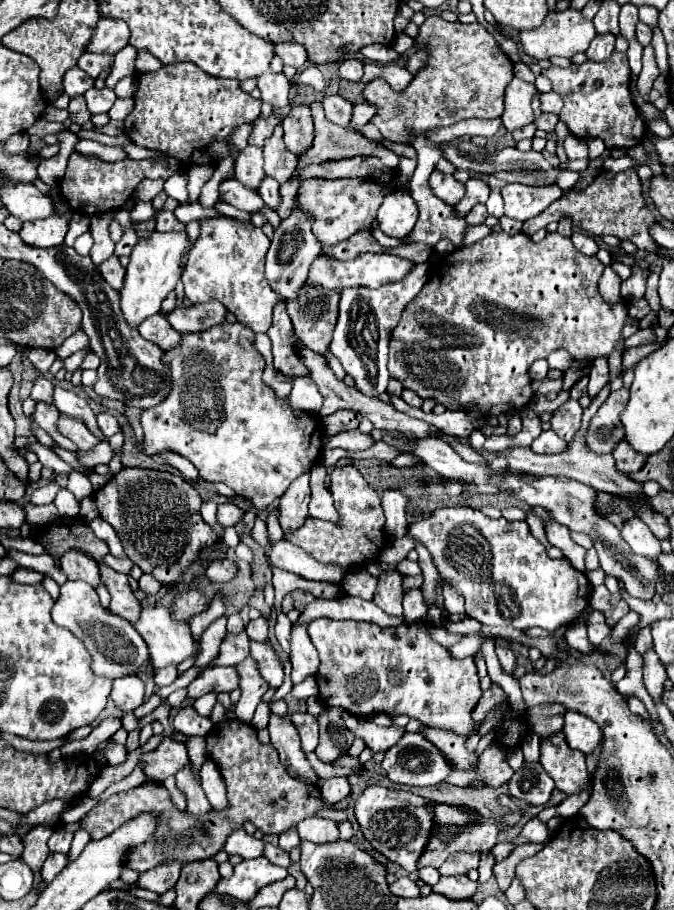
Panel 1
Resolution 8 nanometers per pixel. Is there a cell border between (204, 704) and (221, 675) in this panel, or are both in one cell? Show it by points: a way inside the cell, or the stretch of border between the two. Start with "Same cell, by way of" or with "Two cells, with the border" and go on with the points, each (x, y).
Two cells, with the border (195, 699), (200, 698), (200, 696), (206, 695), (208, 692), (218, 693)

